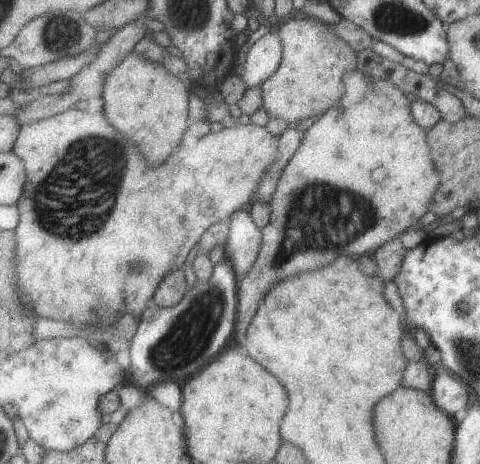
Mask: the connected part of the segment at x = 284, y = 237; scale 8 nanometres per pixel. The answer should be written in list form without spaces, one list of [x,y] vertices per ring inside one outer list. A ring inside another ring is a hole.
[[[358,69],[352,72],[345,73],[343,77],[343,85],[345,85],[345,95],[339,103],[339,107],[331,107],[325,115],[320,115],[319,119],[313,124],[306,125],[304,136],[299,146],[299,149],[293,154],[293,157],[286,163],[283,168],[280,180],[278,181],[275,193],[270,201],[272,214],[270,215],[269,223],[262,228],[262,244],[253,263],[253,269],[240,279],[240,310],[238,313],[238,335],[241,339],[245,339],[248,331],[253,323],[253,318],[256,317],[257,310],[263,302],[264,295],[268,293],[271,287],[277,282],[284,281],[285,278],[291,278],[305,272],[310,272],[325,267],[327,263],[331,263],[336,257],[350,256],[360,257],[369,252],[372,253],[384,243],[394,240],[399,237],[403,231],[413,227],[419,227],[419,221],[429,210],[430,201],[434,197],[434,193],[440,186],[440,173],[436,168],[429,144],[426,130],[424,130],[412,116],[410,105],[412,104],[401,90],[398,90],[392,83],[388,81],[375,79],[365,75]],[[373,175],[383,175],[383,179],[375,181]]]

